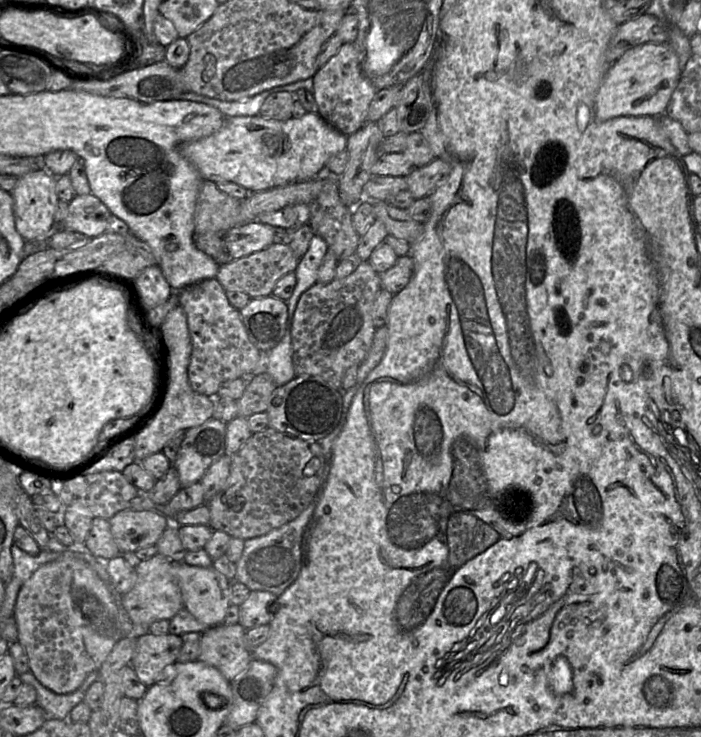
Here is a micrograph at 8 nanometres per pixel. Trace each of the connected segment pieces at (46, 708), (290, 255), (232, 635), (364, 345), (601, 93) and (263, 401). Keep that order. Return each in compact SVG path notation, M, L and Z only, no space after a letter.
M95 670L88 674L81 686L69 694L56 694L43 686L40 681L30 672L17 675L23 683L32 685L37 691L36 704L44 711L48 718L69 721L69 713L84 700L89 686L98 679L99 671Z
M276 241L267 248L220 265L215 279L226 290L245 292L250 298L265 297L272 294L277 281L289 272L294 272L299 258L294 254L287 241Z
M239 623L208 628L201 635L198 660L215 667L231 682L253 659L244 644L245 634Z
M356 262L355 270L345 278L315 283L299 298L292 321L292 362L296 376L321 377L341 389L345 371L366 357L375 333L372 309L382 288L380 274L370 262Z
M644 43L626 51L609 67L595 98L595 116L600 122L620 116L659 116L665 113L683 69L667 43Z
M266 371L251 376L241 398L237 400L237 417L248 418L255 413L265 412L276 387Z

